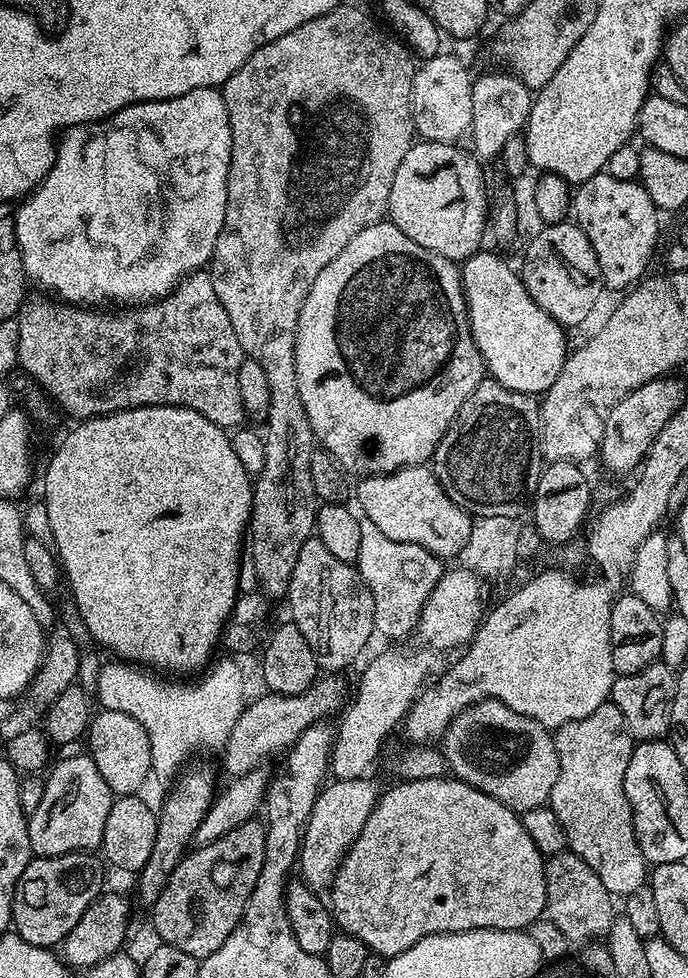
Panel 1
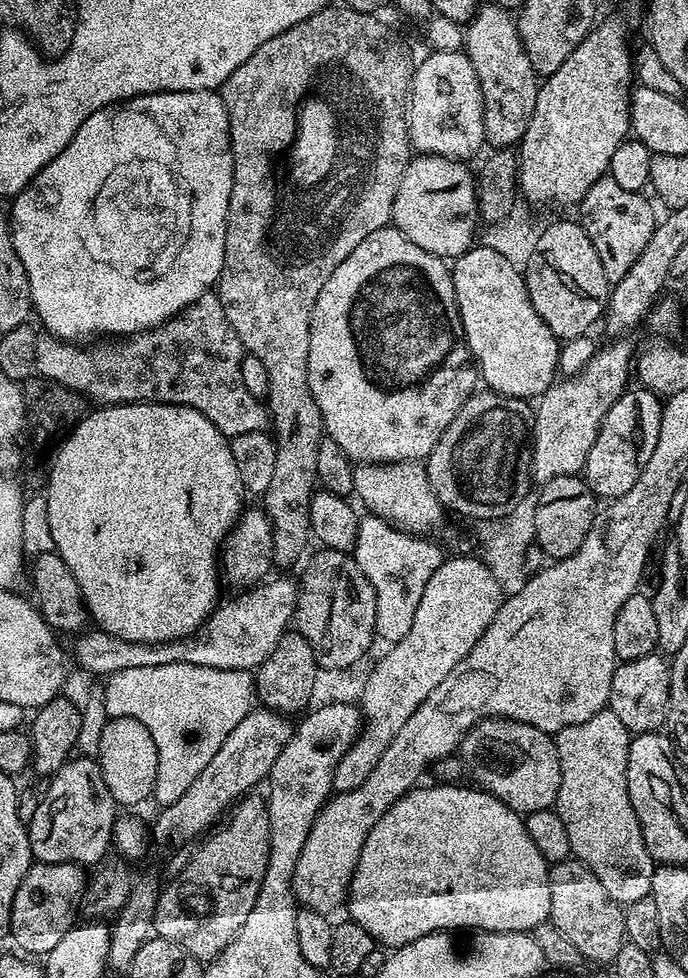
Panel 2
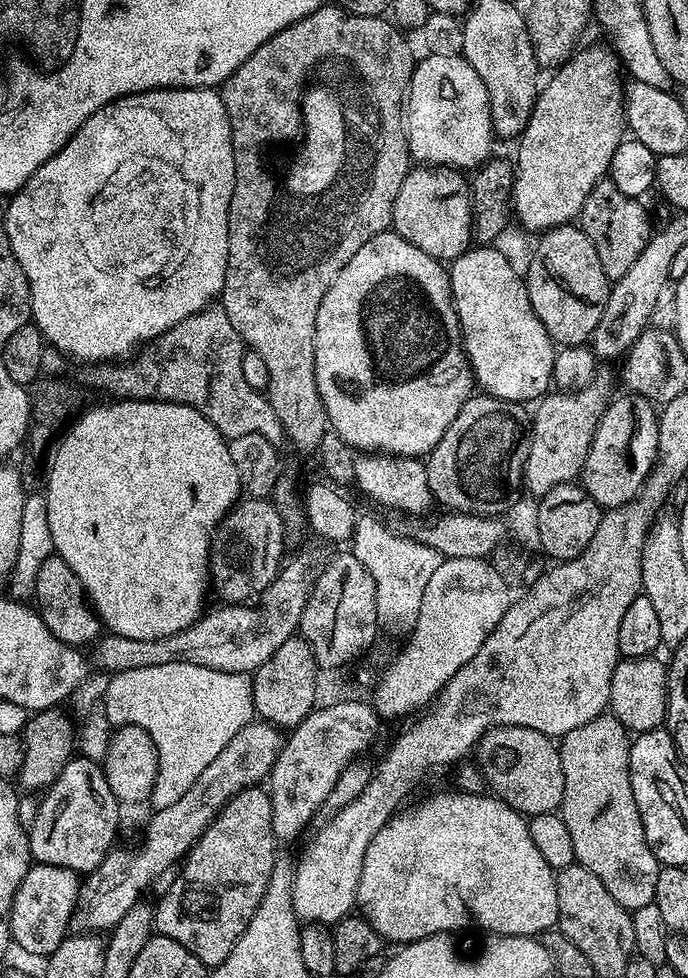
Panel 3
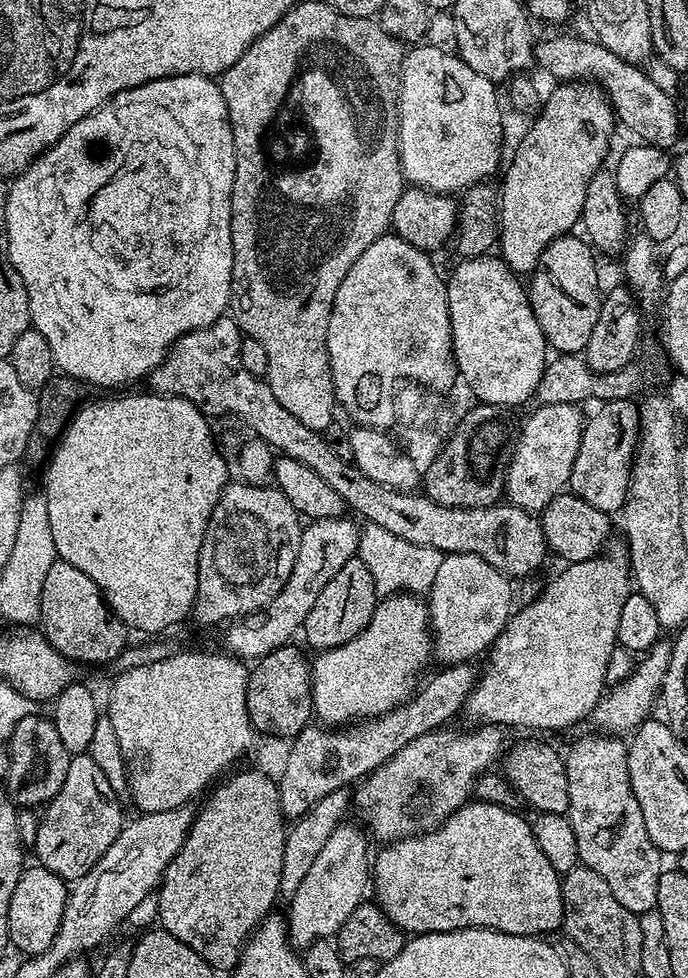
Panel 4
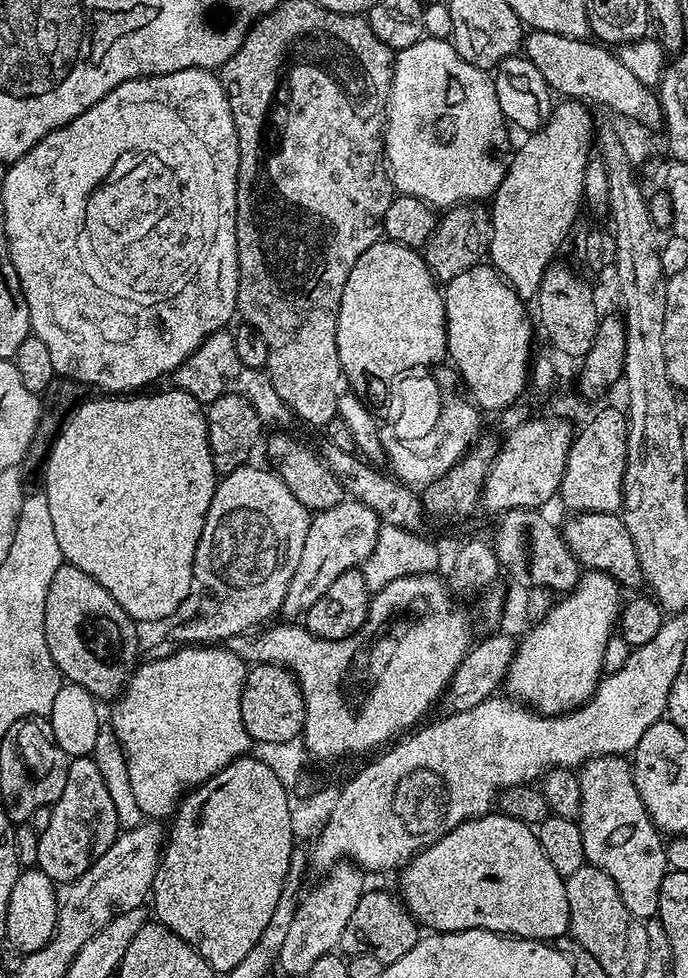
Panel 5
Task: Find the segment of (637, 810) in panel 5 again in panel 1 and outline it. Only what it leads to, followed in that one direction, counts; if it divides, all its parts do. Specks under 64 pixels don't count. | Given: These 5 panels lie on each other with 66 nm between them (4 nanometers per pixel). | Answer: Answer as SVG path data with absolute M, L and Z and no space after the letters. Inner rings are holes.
M606 702L598 706L594 714L586 714L586 718L566 722L561 728L555 729L554 735L560 769L558 782L554 782L550 806L554 814L558 814L558 822L562 822L562 830L566 830L567 851L582 858L582 862L586 862L586 866L590 866L590 870L602 878L602 886L606 886L613 897L626 898L634 890L645 887L650 876L650 865L644 859L634 834L632 811L624 789L626 766L634 747L634 737L628 732L626 718L617 704Z

